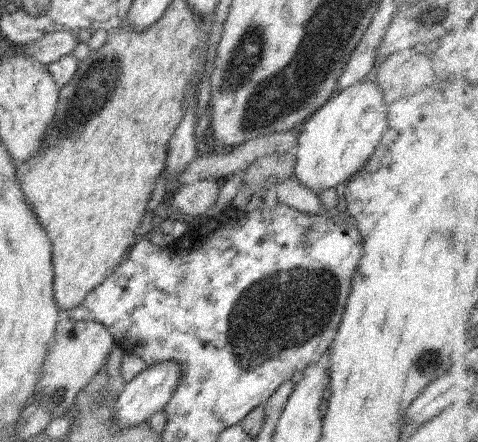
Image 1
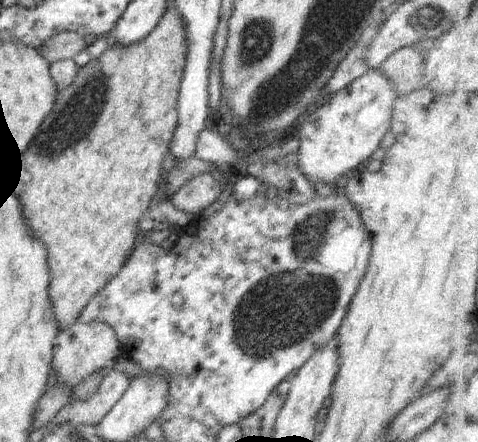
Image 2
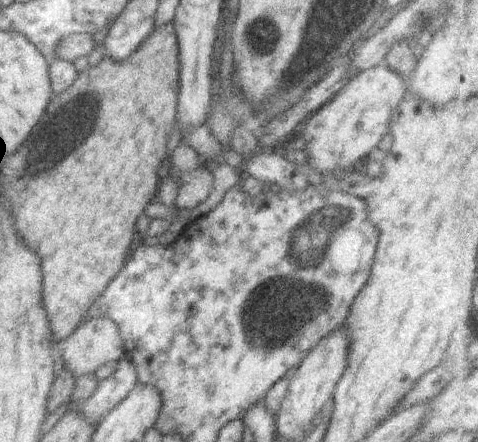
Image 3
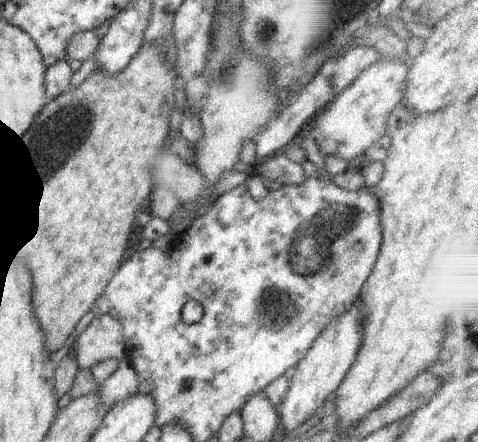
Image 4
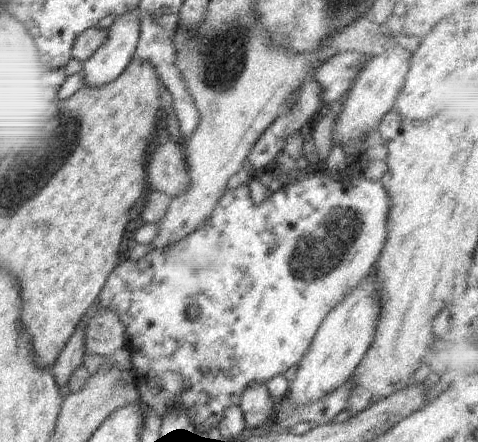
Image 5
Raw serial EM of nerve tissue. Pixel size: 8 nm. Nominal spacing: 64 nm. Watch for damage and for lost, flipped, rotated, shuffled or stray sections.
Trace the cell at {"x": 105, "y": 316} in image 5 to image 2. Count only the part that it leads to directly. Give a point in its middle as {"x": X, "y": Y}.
{"x": 82, "y": 350}

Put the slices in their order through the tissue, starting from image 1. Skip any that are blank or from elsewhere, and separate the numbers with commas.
1, 2, 3, 4, 5

